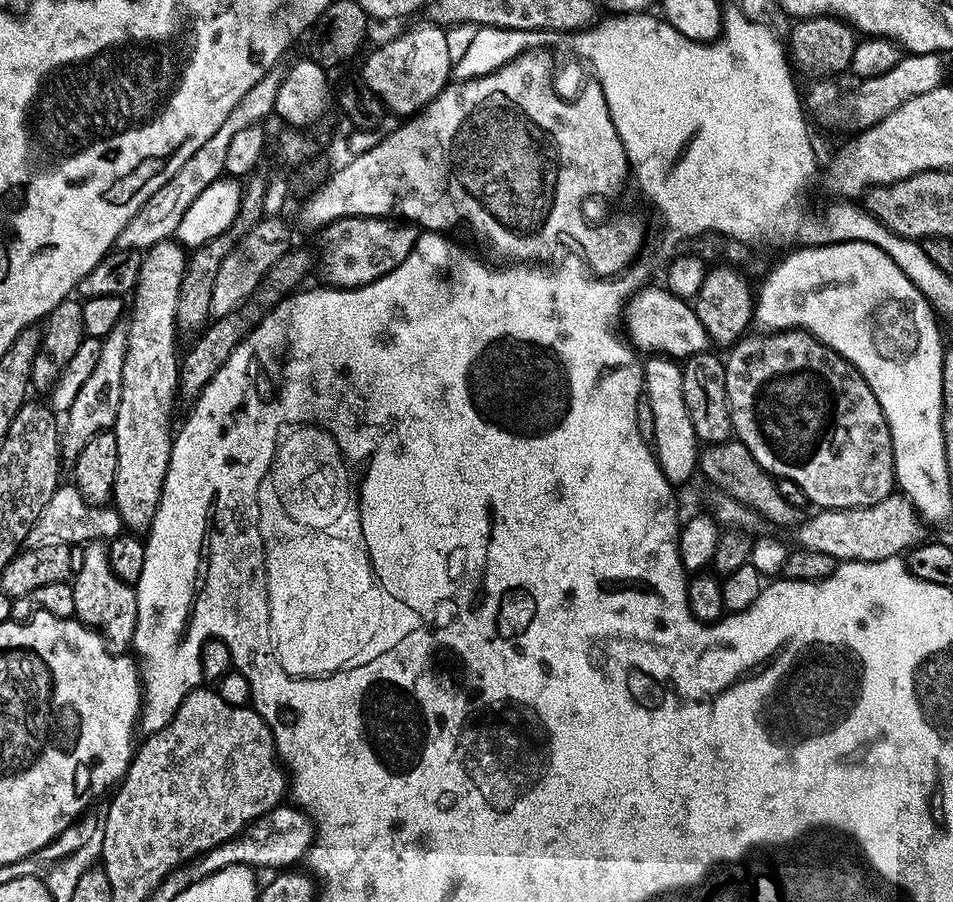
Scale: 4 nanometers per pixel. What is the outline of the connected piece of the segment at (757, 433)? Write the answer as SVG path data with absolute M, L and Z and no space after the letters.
M776 330L771 334L764 334L768 336L752 335L748 334L737 340L724 360L726 394L728 395L728 405L732 411L732 430L735 439L741 440L746 446L746 450L750 450L750 454L754 454L757 462L773 477L779 478L781 481L793 480L804 491L805 498L813 500L817 504L815 506L817 509L865 508L871 504L882 502L888 496L893 495L896 471L894 470L890 426L882 414L882 406L878 406L878 398L874 398L874 390L870 390L866 378L862 378L859 370L849 360L839 356L834 349L827 348L824 341L814 338L803 330Z

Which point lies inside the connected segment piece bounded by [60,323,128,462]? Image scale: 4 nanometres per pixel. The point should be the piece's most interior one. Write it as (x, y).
(95, 409)

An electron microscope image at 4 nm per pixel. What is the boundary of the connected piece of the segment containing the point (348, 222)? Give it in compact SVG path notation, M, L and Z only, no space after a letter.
M344 216L322 230L325 244L320 256L318 252L318 272L320 268L325 285L345 290L364 288L406 262L414 250L417 235L417 225L396 218Z

